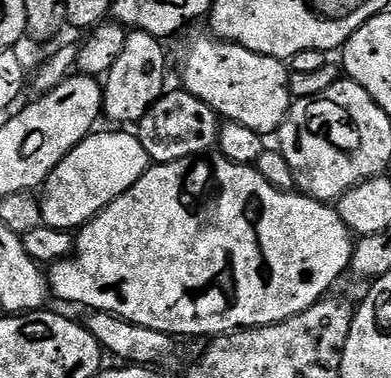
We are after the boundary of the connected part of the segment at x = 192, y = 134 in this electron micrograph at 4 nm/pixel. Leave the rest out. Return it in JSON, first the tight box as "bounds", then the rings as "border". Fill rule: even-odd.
{"bounds":[137,90,221,164],"border":[[[167,90],[137,123],[137,135],[141,146],[157,164],[177,162],[181,158],[210,153],[219,143],[221,117],[208,104],[201,102],[186,90]]]}

